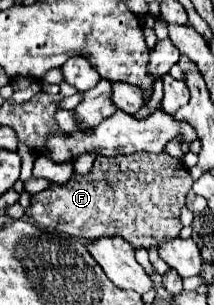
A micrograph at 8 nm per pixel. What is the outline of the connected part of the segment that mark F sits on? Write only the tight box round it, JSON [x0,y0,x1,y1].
[25,151,193,247]

